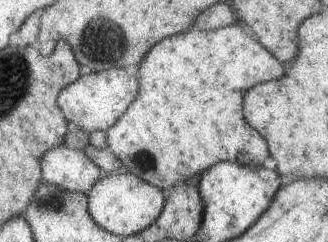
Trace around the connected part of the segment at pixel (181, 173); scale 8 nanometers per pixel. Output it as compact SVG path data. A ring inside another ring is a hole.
M230 25L229 27L222 27L220 30L190 30L186 34L178 34L178 36L170 36L168 40L162 40L160 44L156 44L156 48L152 48L152 52L148 54L148 60L144 60L142 66L135 69L135 73L139 78L139 83L144 84L144 90L140 90L139 96L131 107L121 116L118 123L111 126L106 132L109 142L109 148L124 164L124 170L130 170L132 174L147 180L150 184L156 185L158 188L175 188L192 176L202 175L209 168L222 161L230 161L231 163L238 163L239 165L252 165L262 167L262 161L268 160L270 150L268 150L268 142L266 138L254 130L246 118L244 118L244 96L246 92L256 86L258 82L266 82L266 80L278 80L286 74L286 66L274 56L270 54L258 40L254 40L250 34L246 34L242 27Z

